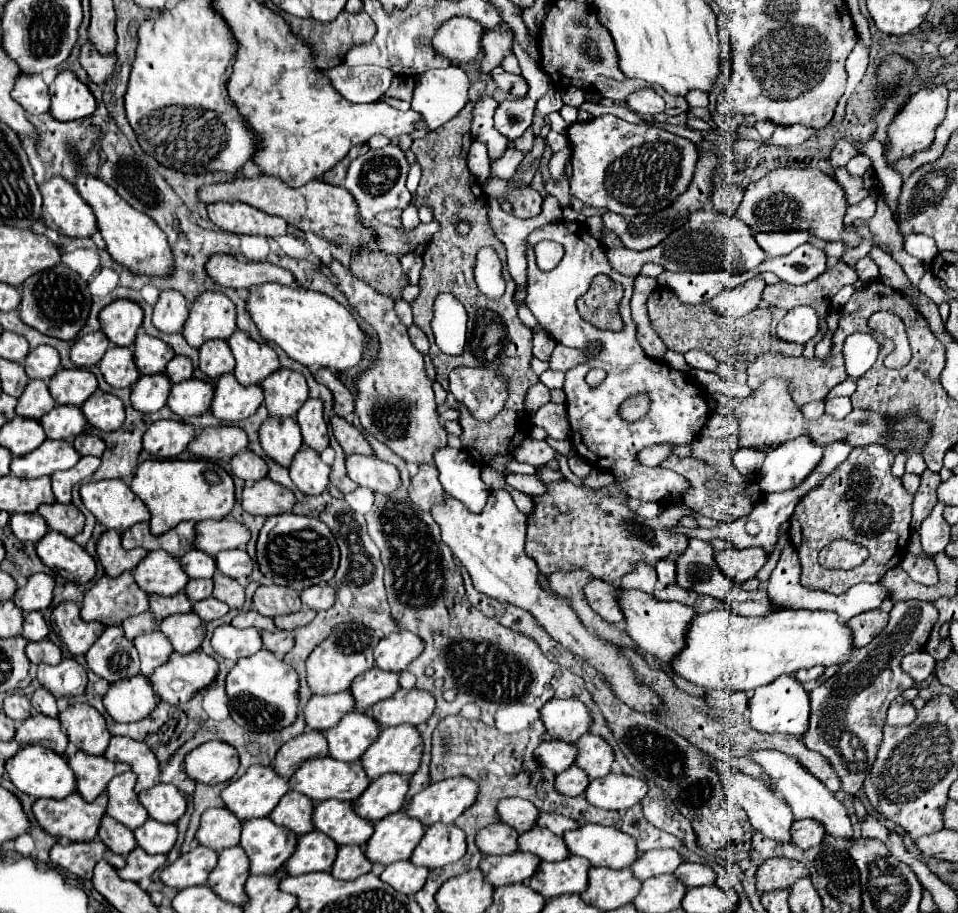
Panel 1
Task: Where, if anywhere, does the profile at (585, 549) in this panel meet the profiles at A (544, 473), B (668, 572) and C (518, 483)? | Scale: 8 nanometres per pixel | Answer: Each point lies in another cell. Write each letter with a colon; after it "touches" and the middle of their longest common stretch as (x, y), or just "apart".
A: touches (555, 481)
B: touches (663, 558)
C: touches (543, 494)

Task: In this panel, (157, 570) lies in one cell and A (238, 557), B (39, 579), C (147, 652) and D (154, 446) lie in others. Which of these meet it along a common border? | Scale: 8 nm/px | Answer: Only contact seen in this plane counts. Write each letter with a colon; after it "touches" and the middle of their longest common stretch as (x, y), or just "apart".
A: apart
B: apart
C: apart
D: apart

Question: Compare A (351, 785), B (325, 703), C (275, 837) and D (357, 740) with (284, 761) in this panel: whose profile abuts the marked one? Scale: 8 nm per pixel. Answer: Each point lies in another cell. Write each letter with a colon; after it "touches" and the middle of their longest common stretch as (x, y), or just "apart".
A: touches (308, 760)
B: touches (315, 730)
C: apart
D: touches (327, 743)

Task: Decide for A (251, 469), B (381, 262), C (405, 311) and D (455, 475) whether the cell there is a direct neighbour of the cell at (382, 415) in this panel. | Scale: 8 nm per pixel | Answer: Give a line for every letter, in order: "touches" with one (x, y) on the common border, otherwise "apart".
A: apart
B: touches (370, 286)
C: touches (399, 317)
D: touches (437, 451)

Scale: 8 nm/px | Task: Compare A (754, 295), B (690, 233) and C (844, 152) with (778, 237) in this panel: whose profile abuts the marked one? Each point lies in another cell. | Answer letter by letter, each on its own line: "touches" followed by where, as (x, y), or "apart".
A: apart
B: touches (760, 246)
C: apart

